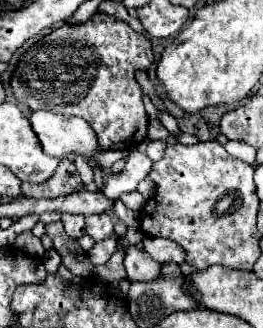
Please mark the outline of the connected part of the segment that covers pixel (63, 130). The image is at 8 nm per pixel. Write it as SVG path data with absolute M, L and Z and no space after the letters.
M38 110L30 114L30 124L48 156L64 160L68 154L76 154L84 156L90 168L98 166L94 156L102 150L96 142L94 130L84 122L84 118Z

